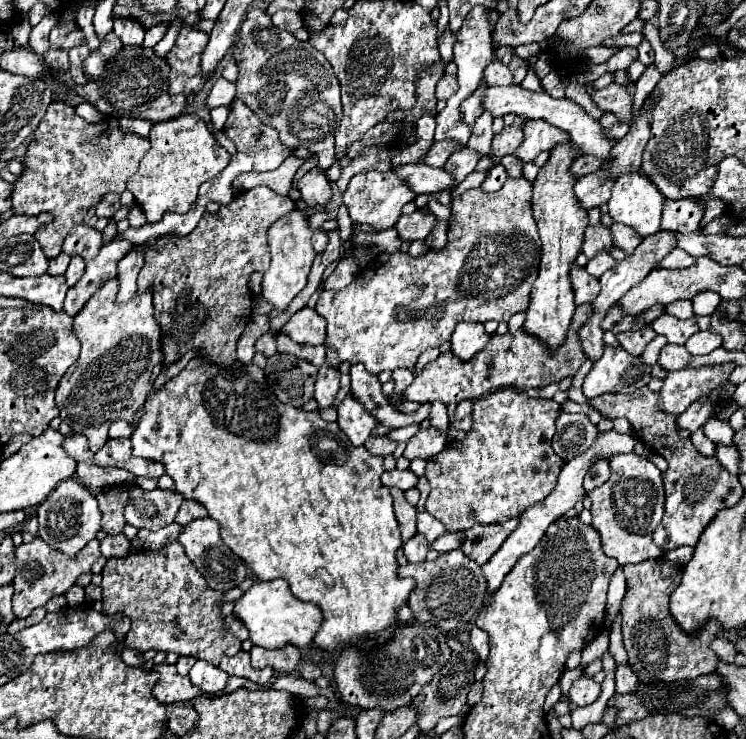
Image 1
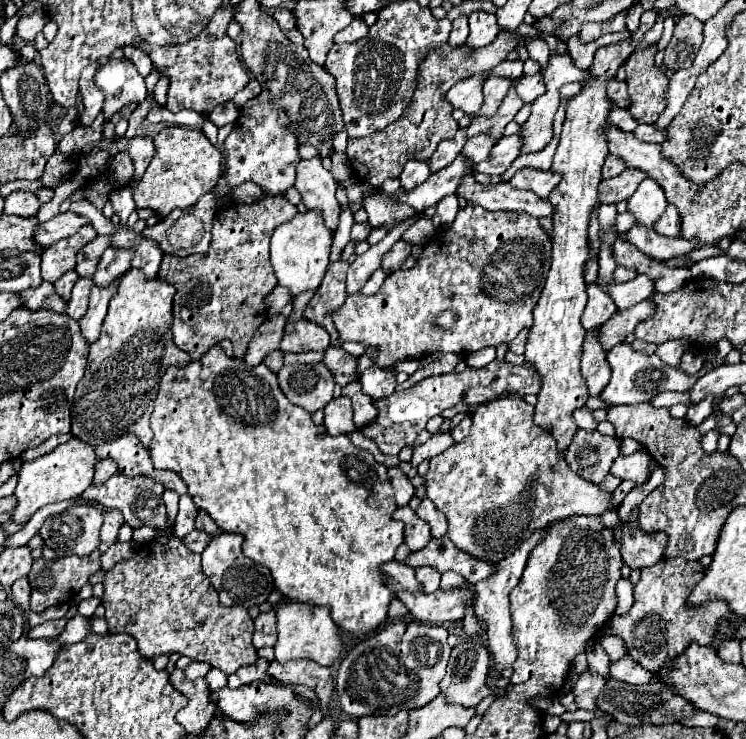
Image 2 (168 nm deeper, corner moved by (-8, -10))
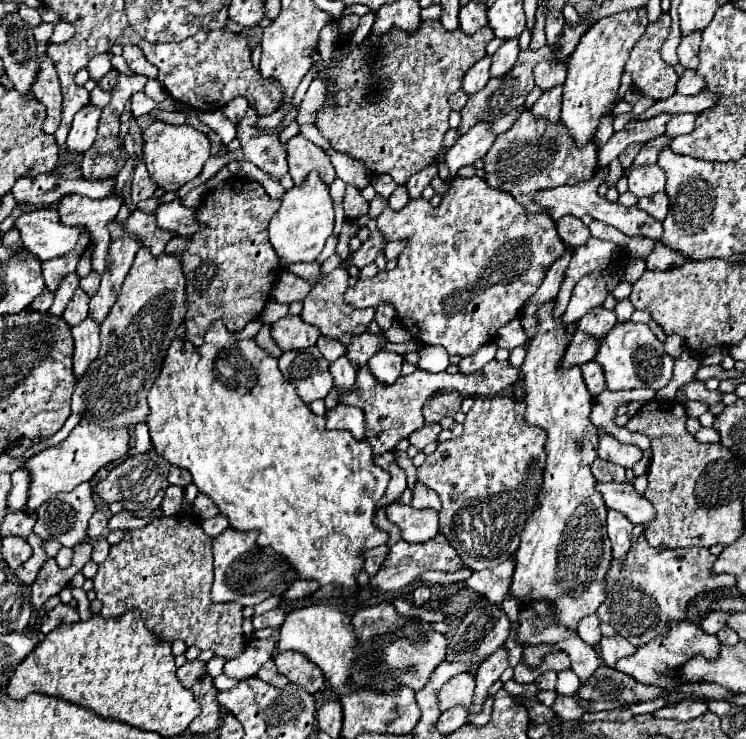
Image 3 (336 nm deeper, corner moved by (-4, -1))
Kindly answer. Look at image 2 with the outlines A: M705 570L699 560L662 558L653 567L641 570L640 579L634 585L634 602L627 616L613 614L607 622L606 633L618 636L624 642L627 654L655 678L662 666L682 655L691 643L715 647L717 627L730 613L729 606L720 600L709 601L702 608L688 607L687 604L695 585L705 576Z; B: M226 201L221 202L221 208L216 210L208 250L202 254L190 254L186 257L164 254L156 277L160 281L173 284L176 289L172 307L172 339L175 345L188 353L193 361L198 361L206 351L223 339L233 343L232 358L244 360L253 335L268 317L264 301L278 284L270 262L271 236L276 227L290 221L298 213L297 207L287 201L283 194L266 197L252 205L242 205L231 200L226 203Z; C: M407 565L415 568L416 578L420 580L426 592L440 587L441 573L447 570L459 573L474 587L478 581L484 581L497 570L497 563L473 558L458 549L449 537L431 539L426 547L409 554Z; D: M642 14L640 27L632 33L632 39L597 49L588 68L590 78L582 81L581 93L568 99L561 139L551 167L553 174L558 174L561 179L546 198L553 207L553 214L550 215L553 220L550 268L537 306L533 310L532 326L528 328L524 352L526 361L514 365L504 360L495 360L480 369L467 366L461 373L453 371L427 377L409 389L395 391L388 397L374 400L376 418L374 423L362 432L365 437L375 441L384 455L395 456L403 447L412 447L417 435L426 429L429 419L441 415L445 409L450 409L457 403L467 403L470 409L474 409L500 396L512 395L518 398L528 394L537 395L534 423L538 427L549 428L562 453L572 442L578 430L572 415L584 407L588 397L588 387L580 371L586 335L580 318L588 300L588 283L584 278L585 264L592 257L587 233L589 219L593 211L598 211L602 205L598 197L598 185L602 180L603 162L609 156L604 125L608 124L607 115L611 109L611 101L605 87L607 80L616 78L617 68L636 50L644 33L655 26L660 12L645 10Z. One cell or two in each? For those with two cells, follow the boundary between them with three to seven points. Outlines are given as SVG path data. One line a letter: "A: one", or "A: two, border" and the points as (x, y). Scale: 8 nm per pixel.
A: one
B: one
C: two, border (415, 568), (422, 565), (431, 565), (441, 572)
D: two, border (526, 360), (540, 377), (537, 395)

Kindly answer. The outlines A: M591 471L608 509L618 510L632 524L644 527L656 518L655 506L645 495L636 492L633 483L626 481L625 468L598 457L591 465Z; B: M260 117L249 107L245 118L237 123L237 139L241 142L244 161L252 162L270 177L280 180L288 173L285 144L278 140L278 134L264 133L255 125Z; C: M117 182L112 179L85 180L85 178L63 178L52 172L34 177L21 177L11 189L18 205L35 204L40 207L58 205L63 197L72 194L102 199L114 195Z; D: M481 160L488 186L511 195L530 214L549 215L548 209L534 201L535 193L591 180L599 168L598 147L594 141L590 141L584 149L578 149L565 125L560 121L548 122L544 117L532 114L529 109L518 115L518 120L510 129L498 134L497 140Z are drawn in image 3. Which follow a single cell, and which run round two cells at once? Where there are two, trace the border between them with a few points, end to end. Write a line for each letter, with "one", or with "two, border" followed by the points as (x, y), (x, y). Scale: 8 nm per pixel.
A: two, border (625, 481), (611, 481), (598, 483)
B: one
C: one
D: one

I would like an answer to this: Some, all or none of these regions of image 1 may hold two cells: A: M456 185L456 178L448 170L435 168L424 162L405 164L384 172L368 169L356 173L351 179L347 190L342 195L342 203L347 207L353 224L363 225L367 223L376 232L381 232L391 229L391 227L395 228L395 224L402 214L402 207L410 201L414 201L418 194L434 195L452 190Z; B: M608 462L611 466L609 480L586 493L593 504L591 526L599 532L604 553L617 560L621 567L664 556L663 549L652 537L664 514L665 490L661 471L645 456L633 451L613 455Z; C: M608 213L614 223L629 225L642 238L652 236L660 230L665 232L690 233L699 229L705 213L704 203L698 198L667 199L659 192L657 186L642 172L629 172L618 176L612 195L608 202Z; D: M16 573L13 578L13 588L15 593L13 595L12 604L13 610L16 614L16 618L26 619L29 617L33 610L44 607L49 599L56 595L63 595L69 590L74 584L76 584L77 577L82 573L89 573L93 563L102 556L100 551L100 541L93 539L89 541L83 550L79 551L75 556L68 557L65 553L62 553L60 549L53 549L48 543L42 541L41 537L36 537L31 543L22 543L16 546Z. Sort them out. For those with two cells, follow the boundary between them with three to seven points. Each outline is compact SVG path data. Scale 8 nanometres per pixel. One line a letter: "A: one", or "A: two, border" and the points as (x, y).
A: two, border (394, 169), (394, 172), (404, 179), (417, 194)
B: one
C: two, border (665, 198), (661, 206), (660, 229)
D: one

